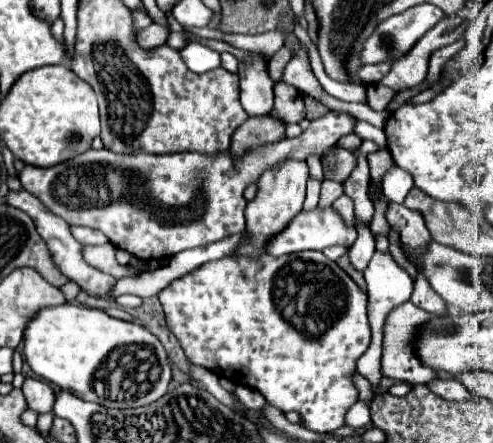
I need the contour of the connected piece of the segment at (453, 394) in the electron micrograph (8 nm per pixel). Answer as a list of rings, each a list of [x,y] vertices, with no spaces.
[[[435,378],[431,382],[427,382],[427,388],[439,396],[449,396],[451,400],[469,400],[475,398],[471,396],[471,392],[467,392],[467,388],[463,388],[463,384],[459,384],[457,380],[443,380],[443,378]]]

